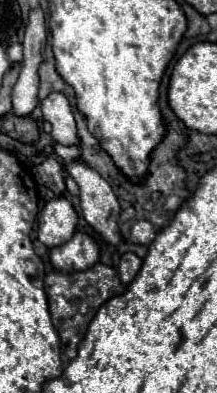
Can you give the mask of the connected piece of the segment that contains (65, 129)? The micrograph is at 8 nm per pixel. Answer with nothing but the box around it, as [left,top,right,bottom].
[40,93,80,145]

